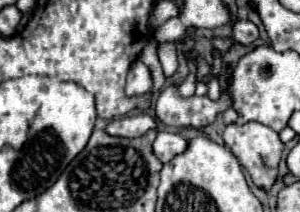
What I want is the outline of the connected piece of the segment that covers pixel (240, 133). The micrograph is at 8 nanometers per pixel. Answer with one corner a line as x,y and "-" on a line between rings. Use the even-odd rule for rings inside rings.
232,123
224,129
222,137
226,147
246,167
254,185
270,189
278,177
278,163
284,151
278,133
262,123

